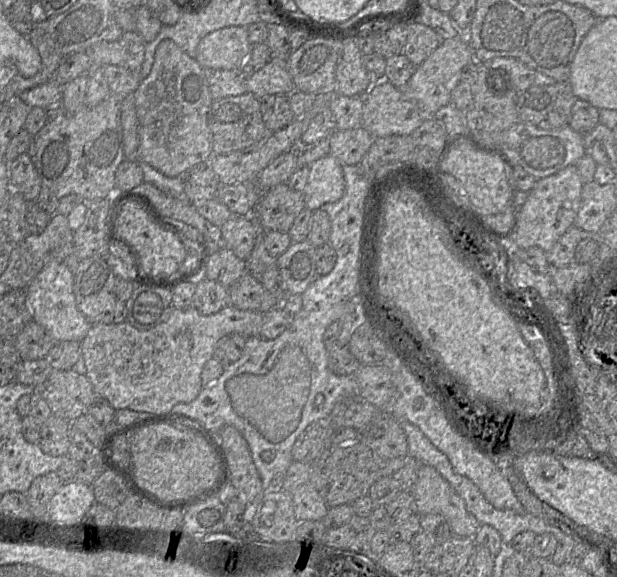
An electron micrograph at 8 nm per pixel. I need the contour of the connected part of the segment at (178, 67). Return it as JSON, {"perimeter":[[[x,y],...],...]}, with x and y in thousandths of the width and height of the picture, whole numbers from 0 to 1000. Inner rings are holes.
{"perimeter":[[[263,71],[251,90],[241,130],[217,159],[224,206],[224,281],[235,281],[272,307],[300,302],[344,274],[337,196],[344,168],[331,120],[280,71]]]}

